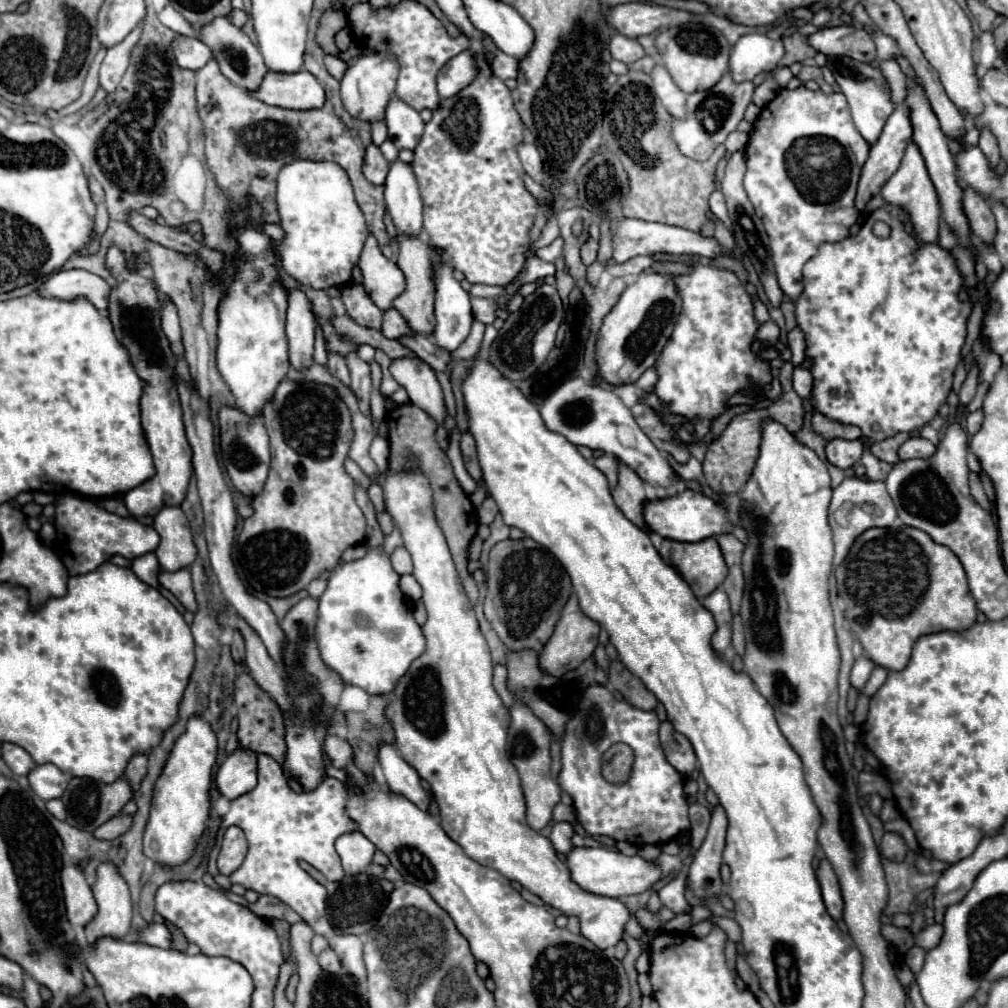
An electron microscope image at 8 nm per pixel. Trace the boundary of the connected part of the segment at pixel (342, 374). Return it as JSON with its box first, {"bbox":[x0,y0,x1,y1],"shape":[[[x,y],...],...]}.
{"bbox":[328,353,350,387],"shape":[[[328,353],[328,371],[330,371],[338,381],[342,381],[342,383],[348,387],[348,383],[350,383],[350,371],[348,371],[348,367],[346,367],[344,357],[340,357],[340,355],[336,355],[336,353]]]}

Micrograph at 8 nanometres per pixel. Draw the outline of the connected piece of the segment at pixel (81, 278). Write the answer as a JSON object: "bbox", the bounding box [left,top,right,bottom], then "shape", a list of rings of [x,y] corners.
{"bbox":[40,269,110,311],"shape":[[[72,269],[72,271],[56,271],[52,273],[40,287],[40,293],[56,299],[76,299],[86,297],[98,311],[108,309],[110,283],[90,271]]]}

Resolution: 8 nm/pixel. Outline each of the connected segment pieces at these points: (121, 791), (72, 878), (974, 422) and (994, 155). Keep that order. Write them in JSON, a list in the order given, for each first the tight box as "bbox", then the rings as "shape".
[{"bbox":[62,777,132,831],"shape":[[[120,777],[118,781],[114,781],[110,785],[98,785],[92,779],[72,779],[62,795],[62,801],[66,805],[66,813],[68,813],[68,817],[72,817],[66,821],[82,831],[96,831],[102,823],[106,823],[108,819],[118,815],[130,799],[132,799],[132,791],[130,791],[130,785],[124,777]]]},{"bbox":[62,865,98,927],"shape":[[[64,865],[62,869],[62,889],[64,889],[64,903],[66,915],[72,925],[86,927],[98,913],[96,899],[88,881],[84,879],[82,871],[74,865]]]},{"bbox":[966,411,984,435],"shape":[[[974,411],[974,413],[970,413],[970,415],[966,417],[966,429],[968,429],[970,435],[974,435],[974,433],[978,431],[978,427],[982,425],[982,419],[984,419],[982,411]]]},{"bbox":[978,127,1000,167],"shape":[[[984,127],[982,131],[980,131],[980,143],[978,143],[980,147],[982,147],[982,151],[984,151],[984,155],[990,159],[990,163],[992,163],[992,167],[994,165],[998,165],[998,161],[1000,161],[1000,151],[998,151],[998,141],[996,141],[996,137],[992,135],[992,131],[988,129],[988,127]]]}]

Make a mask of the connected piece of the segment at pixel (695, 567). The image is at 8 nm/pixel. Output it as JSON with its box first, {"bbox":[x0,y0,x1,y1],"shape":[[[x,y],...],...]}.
{"bbox":[658,537,728,599],"shape":[[[714,537],[696,543],[664,539],[658,551],[666,563],[674,565],[682,573],[694,595],[700,599],[710,595],[728,575],[720,545]]]}

